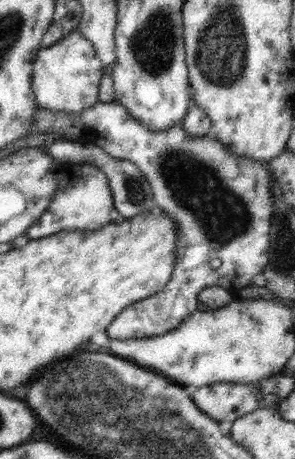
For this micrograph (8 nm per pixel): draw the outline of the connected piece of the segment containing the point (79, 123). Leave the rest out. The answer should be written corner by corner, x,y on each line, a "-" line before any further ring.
98,101
83,110
80,114
69,112
50,112
37,106
35,119
27,136
35,132
58,132
62,136
60,141
74,141
88,143
103,148
111,157
133,162
151,186
153,199
172,221
176,221
180,234
176,246
175,270
168,285
159,293
153,294
143,301
122,309
120,314
108,325
106,334
112,340
128,340
155,337
173,328
194,311
198,310
198,292
210,286
220,286
230,292
251,285
260,278
269,260
270,230
274,218
273,192
271,188
276,183
269,163
266,160
254,160
235,154
224,146
212,134
187,134
181,123
171,126
168,130
155,132
145,124
134,118
122,106
122,103

